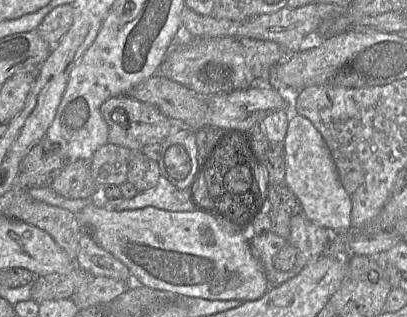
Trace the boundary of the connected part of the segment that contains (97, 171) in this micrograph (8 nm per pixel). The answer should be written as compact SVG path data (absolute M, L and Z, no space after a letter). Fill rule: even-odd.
M107 143L95 151L90 160L91 176L99 188L120 186L127 181L131 150Z

